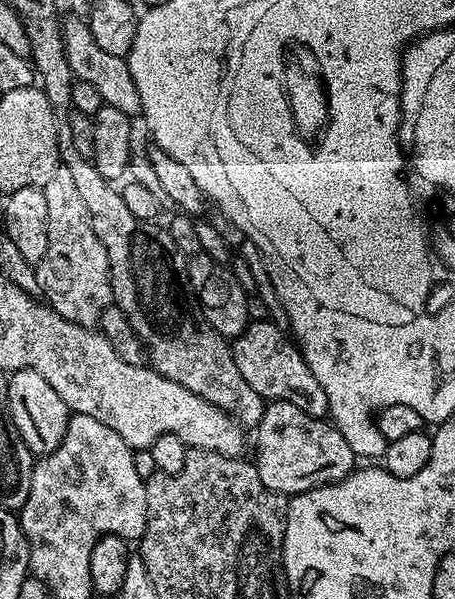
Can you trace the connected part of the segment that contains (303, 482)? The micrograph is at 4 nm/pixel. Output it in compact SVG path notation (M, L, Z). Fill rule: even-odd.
M275 399L266 403L256 428L258 459L256 466L260 481L279 497L293 497L325 483L335 483L349 475L356 467L356 456L348 449L348 441L340 437L333 422L317 419L304 409L296 409L288 401Z

